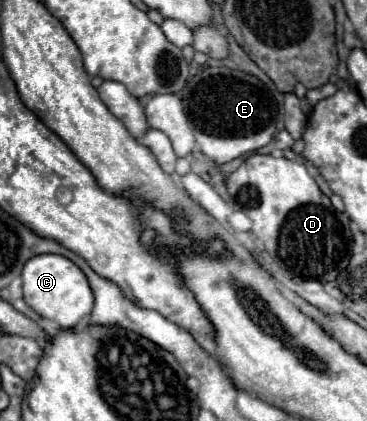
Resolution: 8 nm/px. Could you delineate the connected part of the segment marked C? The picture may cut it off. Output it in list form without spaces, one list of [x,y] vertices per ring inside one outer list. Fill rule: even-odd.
[[[39,254],[27,260],[23,268],[23,298],[39,314],[55,320],[63,328],[73,328],[93,308],[93,292],[87,276],[77,264],[59,254]]]

